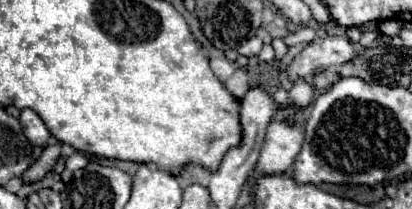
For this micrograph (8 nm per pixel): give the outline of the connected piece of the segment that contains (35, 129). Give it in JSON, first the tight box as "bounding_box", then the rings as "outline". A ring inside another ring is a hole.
{"bounding_box":[20,109,50,145],"outline":[[[22,109],[20,113],[20,125],[24,129],[24,135],[28,137],[28,141],[32,145],[46,145],[48,137],[50,137],[50,131],[46,129],[44,121],[38,117],[38,113],[34,113],[32,109]]]}

